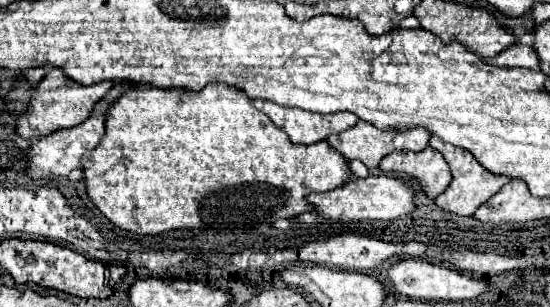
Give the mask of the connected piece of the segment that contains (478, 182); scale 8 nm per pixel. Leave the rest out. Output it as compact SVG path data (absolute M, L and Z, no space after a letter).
M430 138L430 146L434 150L438 150L446 158L446 162L448 162L448 166L452 170L450 186L436 198L436 204L440 208L448 210L448 212L454 212L458 216L472 216L480 204L484 204L508 180L512 180L512 178L508 178L504 174L492 174L492 172L484 170L484 166L480 166L480 162L476 162L476 158L472 158L472 154L468 154L466 150L460 150L458 146L448 146L446 142L440 142L440 138Z

